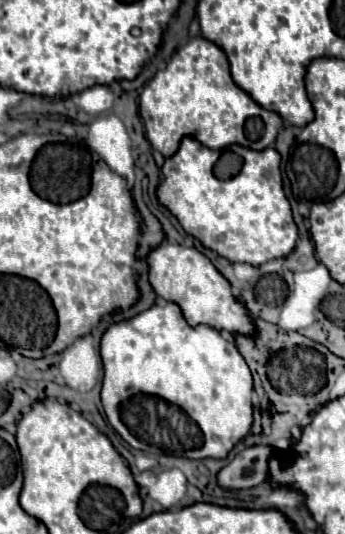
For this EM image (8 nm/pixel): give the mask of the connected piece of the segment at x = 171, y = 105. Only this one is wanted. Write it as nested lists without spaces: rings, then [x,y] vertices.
[[[193,37],[181,45],[165,69],[157,71],[145,85],[139,97],[139,115],[151,147],[163,157],[171,157],[183,137],[193,137],[209,149],[237,143],[261,151],[275,143],[277,131],[283,123],[277,113],[263,109],[239,85],[235,85],[225,53],[203,37]]]

